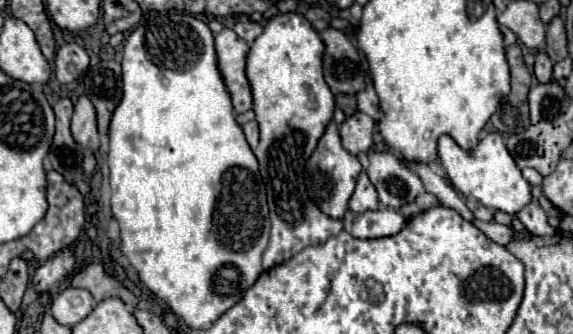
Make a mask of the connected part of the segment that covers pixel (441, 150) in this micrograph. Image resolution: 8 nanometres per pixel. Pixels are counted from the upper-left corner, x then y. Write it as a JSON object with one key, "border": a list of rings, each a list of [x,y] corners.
{"border":[[[493,131],[487,133],[479,145],[471,151],[461,149],[449,135],[439,137],[439,147],[437,147],[437,157],[441,167],[447,173],[449,183],[453,185],[455,191],[463,193],[465,197],[475,197],[481,205],[489,209],[499,209],[509,215],[515,215],[519,209],[523,209],[531,201],[531,185],[523,179],[521,169],[515,165],[513,157],[509,155],[503,137]]]}

